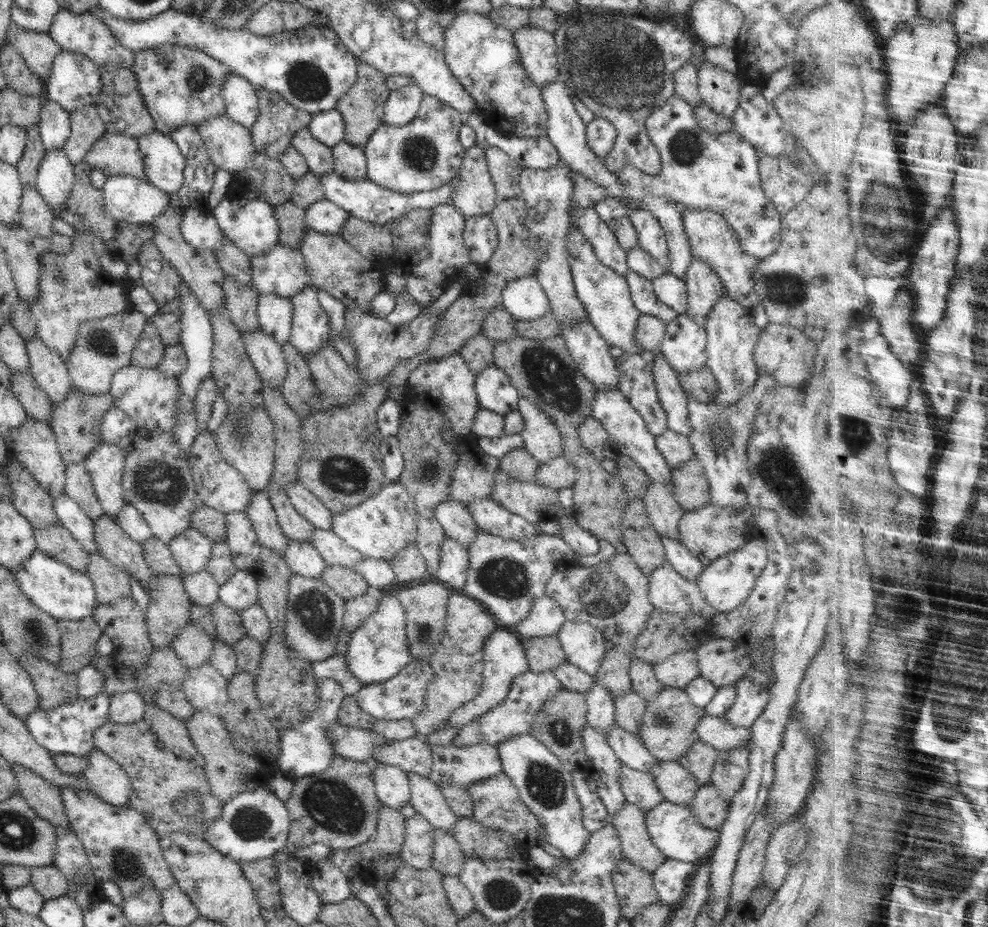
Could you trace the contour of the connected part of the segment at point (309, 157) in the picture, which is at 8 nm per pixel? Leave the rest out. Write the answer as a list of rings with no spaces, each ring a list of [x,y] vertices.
[[[308,126],[294,135],[291,145],[304,157],[310,173],[320,178],[324,174],[333,172],[332,147],[316,140]]]

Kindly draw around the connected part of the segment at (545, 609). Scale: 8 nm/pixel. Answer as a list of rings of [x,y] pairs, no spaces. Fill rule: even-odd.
[[[540,597],[533,601],[528,616],[512,630],[523,640],[532,636],[557,636],[566,618],[560,605],[550,597]]]

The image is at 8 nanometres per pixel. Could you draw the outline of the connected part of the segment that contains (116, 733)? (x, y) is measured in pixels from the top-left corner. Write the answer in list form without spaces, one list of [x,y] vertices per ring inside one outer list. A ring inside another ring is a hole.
[[[103,725],[92,740],[96,750],[110,756],[128,775],[133,788],[128,805],[144,816],[159,838],[176,831],[202,837],[204,827],[220,816],[223,803],[211,793],[205,770],[166,751],[148,725]]]

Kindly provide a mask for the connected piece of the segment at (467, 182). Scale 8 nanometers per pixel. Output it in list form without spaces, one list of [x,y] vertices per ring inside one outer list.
[[[474,145],[465,149],[464,158],[457,176],[450,181],[453,186],[452,205],[465,218],[490,215],[496,205],[496,189],[487,167],[485,149]]]

